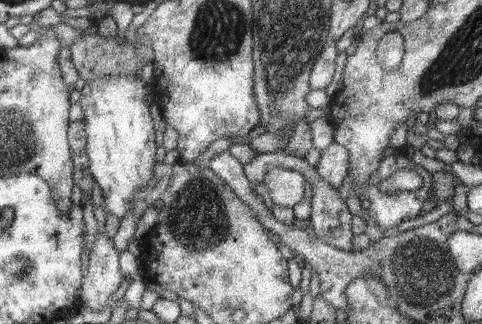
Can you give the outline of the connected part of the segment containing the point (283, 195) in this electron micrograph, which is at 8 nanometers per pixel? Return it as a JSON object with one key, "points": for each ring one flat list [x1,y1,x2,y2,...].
{"points":[[276,166,268,170,261,183,269,189,268,193,275,206,289,208,301,202,307,184,305,177,304,173,296,169]]}

